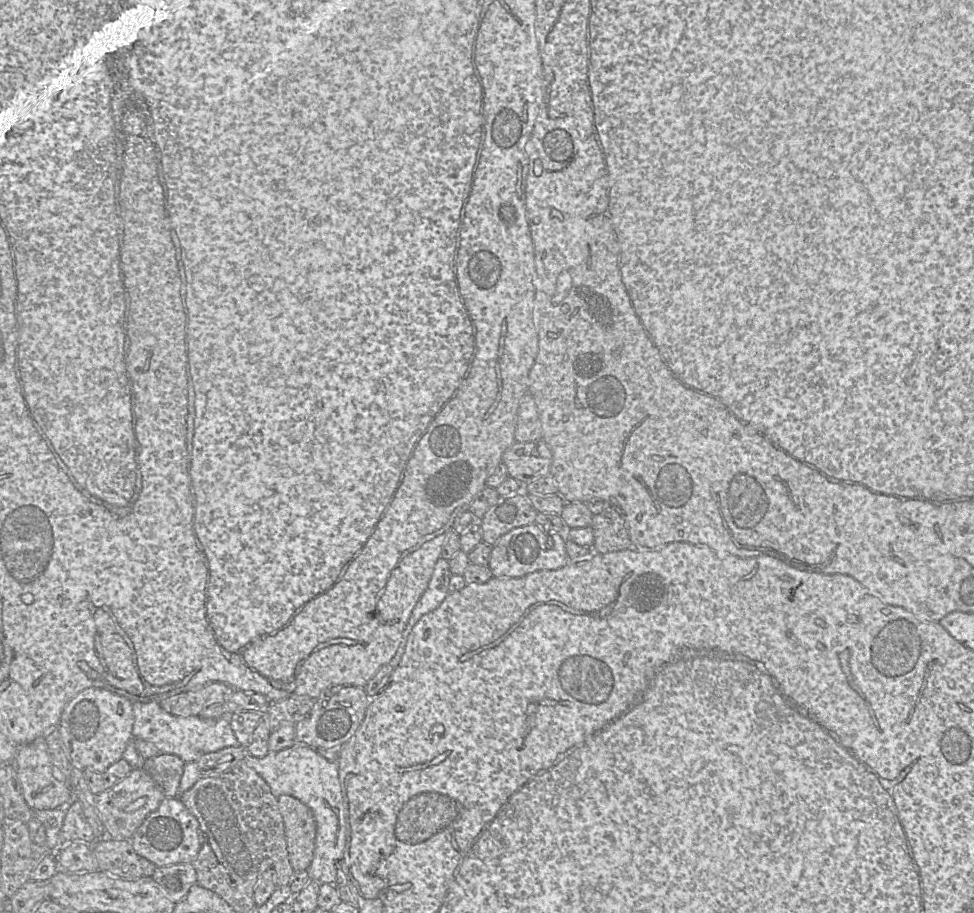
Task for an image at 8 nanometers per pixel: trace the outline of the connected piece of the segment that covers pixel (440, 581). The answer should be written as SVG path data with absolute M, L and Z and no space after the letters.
M440 557L435 564L428 586L416 603L404 630L405 643L408 634L418 620L425 614L435 610L450 594L448 585L451 576L449 562Z

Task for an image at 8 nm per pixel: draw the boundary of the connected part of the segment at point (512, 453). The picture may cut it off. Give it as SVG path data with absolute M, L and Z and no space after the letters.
M544 440L515 442L508 447L502 461L508 477L521 484L550 475L552 451Z

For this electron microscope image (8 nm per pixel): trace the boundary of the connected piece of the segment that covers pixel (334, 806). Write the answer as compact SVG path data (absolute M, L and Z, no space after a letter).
M296 743L292 747L269 752L262 758L247 755L244 762L266 781L274 795L295 797L311 809L316 821L316 842L313 859L307 871L311 881L334 884L339 861L344 856L350 834L337 760L329 760L317 749Z

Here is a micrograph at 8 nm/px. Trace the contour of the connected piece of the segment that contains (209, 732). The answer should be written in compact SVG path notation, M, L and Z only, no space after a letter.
M134 701L133 739L142 739L154 743L160 753L173 754L183 762L196 762L203 755L227 747L240 746L228 717L204 719L199 715L179 717L166 712L159 702Z

